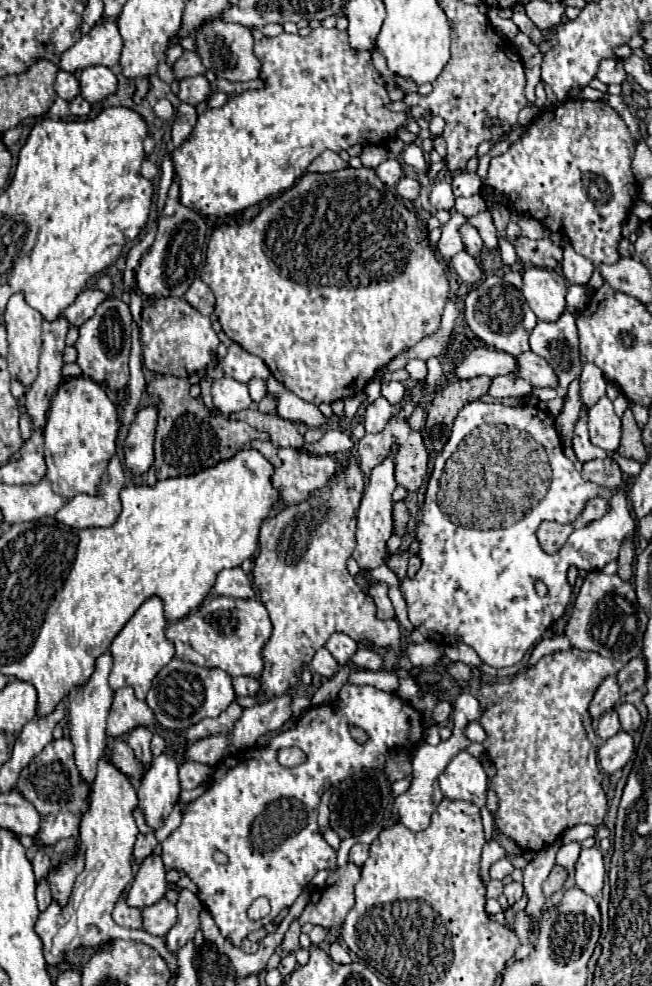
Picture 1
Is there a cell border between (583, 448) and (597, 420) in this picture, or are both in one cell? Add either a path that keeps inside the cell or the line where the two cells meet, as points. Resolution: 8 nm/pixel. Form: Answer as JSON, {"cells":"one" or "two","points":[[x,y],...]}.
{"cells":"two","points":[[587,410],[587,426],[589,431],[589,440],[596,447],[601,447],[603,450],[606,450],[610,454]]}

